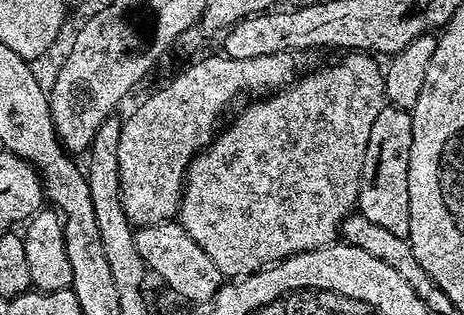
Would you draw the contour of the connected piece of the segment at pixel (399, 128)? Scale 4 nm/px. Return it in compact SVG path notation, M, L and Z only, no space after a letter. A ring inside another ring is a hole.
M384 105L381 113L377 113L373 120L373 133L369 133L369 149L365 149L365 165L361 173L359 186L358 214L369 217L376 225L381 225L386 231L392 232L396 237L410 240L409 221L409 149L413 149L413 121L411 112Z

